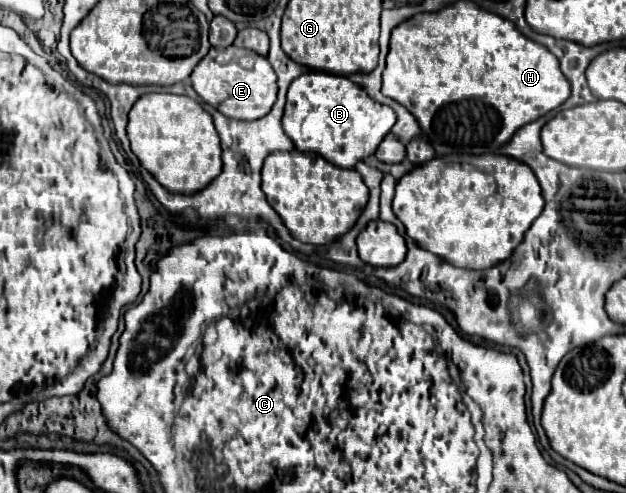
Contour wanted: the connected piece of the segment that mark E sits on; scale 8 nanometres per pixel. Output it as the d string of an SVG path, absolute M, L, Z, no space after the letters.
M236 45L224 49L212 47L208 55L194 67L190 81L194 91L208 105L216 107L222 115L230 119L244 119L244 121L264 117L272 109L278 93L276 73L268 63L268 59L258 53L252 53L250 49L240 49Z

